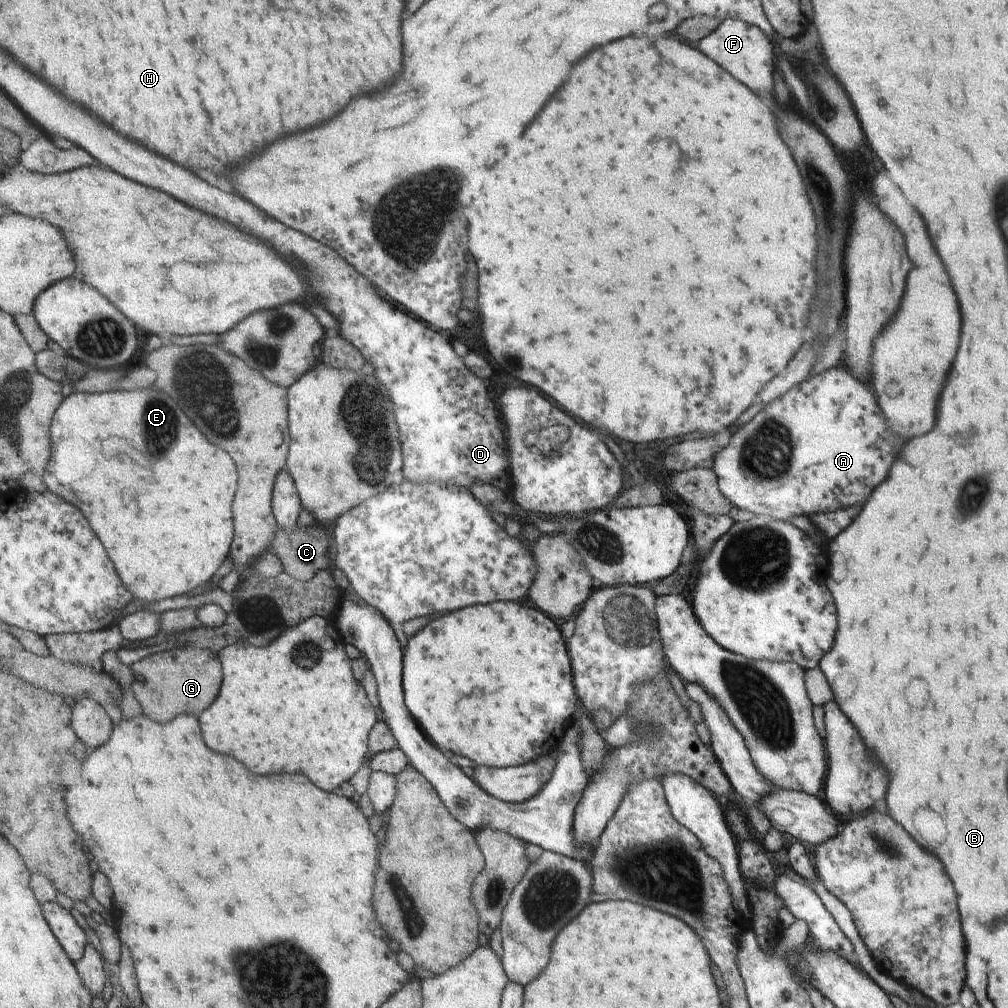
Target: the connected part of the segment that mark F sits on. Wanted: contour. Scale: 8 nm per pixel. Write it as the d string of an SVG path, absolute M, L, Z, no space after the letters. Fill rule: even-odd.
M725 19L719 22L717 28L701 38L699 48L709 56L712 61L716 61L722 69L725 69L737 82L746 86L749 90L757 92L759 96L765 90L773 96L773 79L771 61L775 43L761 32L755 25L747 24L745 21L735 19Z

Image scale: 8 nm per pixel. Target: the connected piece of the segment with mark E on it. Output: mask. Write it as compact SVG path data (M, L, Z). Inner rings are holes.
M156 387L149 391L73 392L54 416L52 451L52 459L43 476L48 490L77 504L77 508L89 516L93 530L101 536L105 548L109 548L109 556L113 564L117 564L121 580L136 598L157 602L162 598L191 594L195 588L216 579L216 574L230 558L236 534L234 503L240 482L238 466L228 452L213 446L201 434L169 393ZM109 438L125 440L143 456L149 456L153 466L147 468L135 462L133 472L133 460L107 460L103 442ZM143 474L151 482L149 492L141 492L143 488L139 488L143 486Z

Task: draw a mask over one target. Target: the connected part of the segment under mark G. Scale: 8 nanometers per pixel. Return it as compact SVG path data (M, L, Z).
M169 646L131 665L134 672L132 692L142 707L143 714L161 724L170 723L179 715L199 717L220 695L224 682L224 669L220 656L201 647Z

